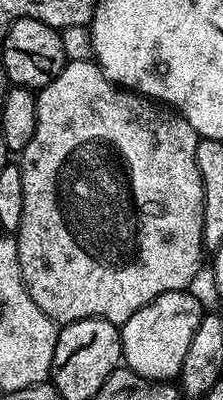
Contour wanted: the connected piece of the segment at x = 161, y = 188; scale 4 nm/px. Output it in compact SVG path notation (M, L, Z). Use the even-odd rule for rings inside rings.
M71 60L65 69L46 88L36 93L37 125L35 138L19 154L19 167L23 178L23 218L17 228L18 260L22 282L31 298L43 313L58 325L99 318L118 326L125 324L135 310L143 310L156 296L164 292L184 292L201 268L201 255L207 252L203 234L203 178L195 158L198 134L180 112L174 112L158 101L150 100L139 92L122 88L105 77L100 64L93 60Z

